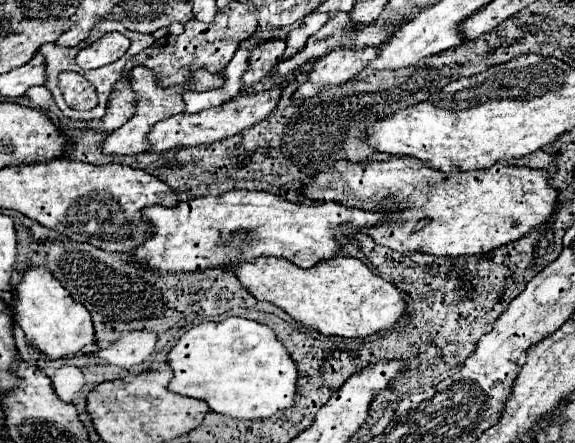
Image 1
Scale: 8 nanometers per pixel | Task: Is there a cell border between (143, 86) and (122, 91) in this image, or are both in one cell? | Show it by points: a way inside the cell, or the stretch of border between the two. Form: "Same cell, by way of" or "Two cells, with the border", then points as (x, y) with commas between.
Two cells, with the border (108, 133), (112, 133), (114, 130), (121, 128), (134, 115), (136, 107), (135, 92), (131, 87), (129, 75)

